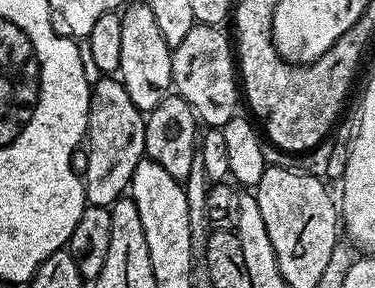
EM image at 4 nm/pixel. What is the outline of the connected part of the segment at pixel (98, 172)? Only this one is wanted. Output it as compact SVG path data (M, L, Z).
M98 77L90 88L90 116L86 126L86 139L90 143L90 152L86 155L86 175L82 179L82 187L86 191L86 202L92 207L110 208L114 202L127 194L130 178L136 165L145 156L144 129L146 115L136 105L132 105L132 97L128 97L128 89L124 89L121 78Z

